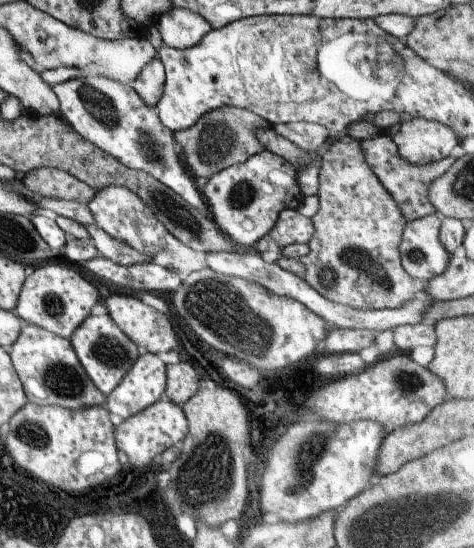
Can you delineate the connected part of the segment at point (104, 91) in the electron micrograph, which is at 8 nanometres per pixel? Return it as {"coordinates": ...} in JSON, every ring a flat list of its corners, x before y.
{"coordinates":[[81,76,78,79,69,79,55,84,52,89,60,102,59,116,63,116,81,138,92,142,103,152,120,160,125,166,148,172,151,176,166,184,172,191,180,194,191,206,211,217,208,204,195,183,196,178,191,176,189,168,187,168,174,141,174,132,162,123,155,109,149,108,131,85,104,76]]}

